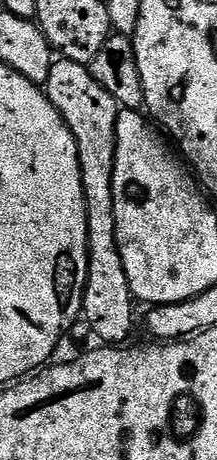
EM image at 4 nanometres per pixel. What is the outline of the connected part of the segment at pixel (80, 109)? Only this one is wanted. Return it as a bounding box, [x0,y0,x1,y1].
[45,59,135,343]

